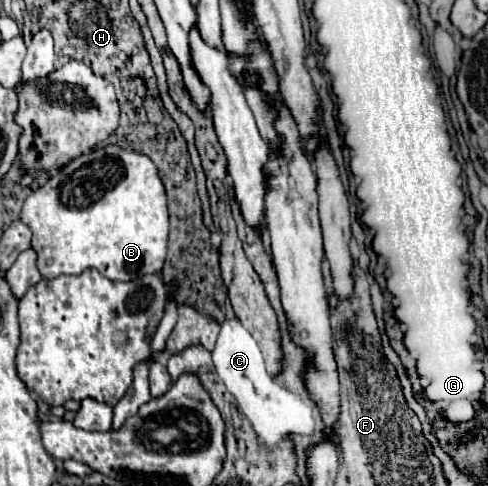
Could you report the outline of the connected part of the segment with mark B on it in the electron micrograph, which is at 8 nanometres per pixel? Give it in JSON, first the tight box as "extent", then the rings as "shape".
{"extent":[21,145,169,281],"shape":[[[119,145],[101,147],[65,165],[25,199],[21,221],[33,231],[31,245],[39,255],[37,265],[45,279],[81,275],[85,269],[95,267],[111,281],[135,281],[147,273],[159,273],[167,257],[169,213],[163,181],[159,179],[155,163],[147,155]]]}

